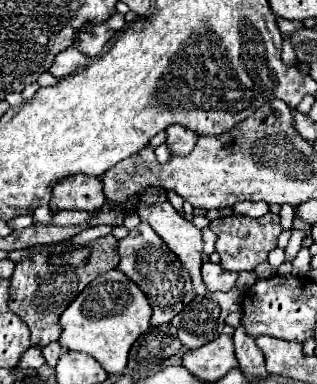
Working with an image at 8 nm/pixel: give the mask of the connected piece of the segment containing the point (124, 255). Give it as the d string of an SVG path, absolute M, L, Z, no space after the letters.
M140 222L140 226L130 230L126 238L118 240L118 254L120 254L120 264L116 268L124 272L146 294L152 306L152 320L150 320L152 326L168 324L196 296L190 272L182 266L176 254L170 252L170 248L166 248L164 240L146 222Z

